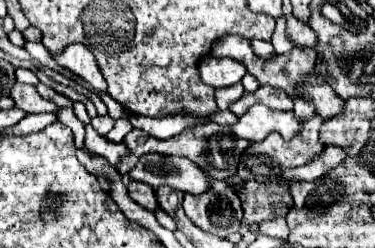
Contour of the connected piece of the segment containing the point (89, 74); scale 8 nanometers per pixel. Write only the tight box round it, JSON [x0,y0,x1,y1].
[53,44,107,92]

